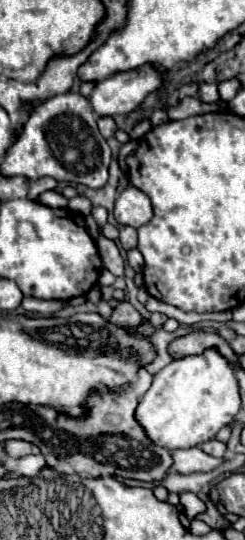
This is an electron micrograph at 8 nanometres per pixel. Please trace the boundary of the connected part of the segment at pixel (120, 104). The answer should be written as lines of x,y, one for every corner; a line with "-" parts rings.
143,65
99,81
89,95
89,103
99,117
125,115
139,107
149,93
161,89
163,83
165,77
161,71
157,71
153,65

